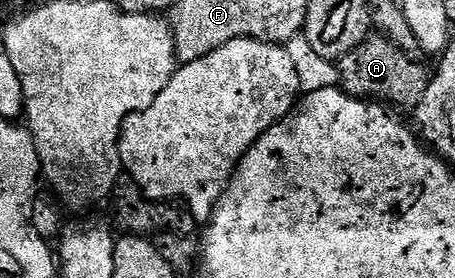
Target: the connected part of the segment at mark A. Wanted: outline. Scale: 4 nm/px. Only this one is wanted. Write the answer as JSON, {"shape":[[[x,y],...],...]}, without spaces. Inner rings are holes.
{"shape":[[[370,35],[361,45],[354,47],[338,62],[340,71],[339,88],[351,97],[361,99],[375,98],[377,102],[387,103],[397,110],[415,110],[422,99],[430,80],[429,70],[424,70],[416,62],[413,54],[405,53],[384,35]]]}

